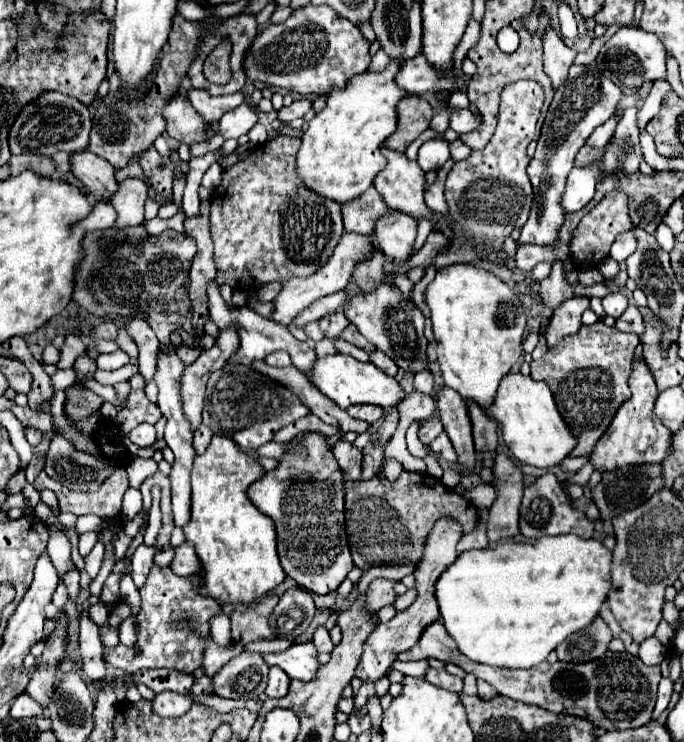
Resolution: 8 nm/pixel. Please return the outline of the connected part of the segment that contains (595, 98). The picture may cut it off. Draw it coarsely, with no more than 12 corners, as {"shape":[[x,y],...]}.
{"shape":[[571,66],[527,166],[535,196],[517,246],[553,244],[575,154],[621,88]]}

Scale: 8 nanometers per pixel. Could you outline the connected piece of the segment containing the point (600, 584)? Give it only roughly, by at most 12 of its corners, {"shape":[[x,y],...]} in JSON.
{"shape":[[573,534],[461,554],[461,654],[533,668],[593,624],[613,552]]}

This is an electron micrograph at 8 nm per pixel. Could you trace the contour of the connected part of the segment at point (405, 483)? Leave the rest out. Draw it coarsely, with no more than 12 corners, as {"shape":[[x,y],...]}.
{"shape":[[429,474],[345,484],[353,562],[417,566],[441,516],[479,510]]}

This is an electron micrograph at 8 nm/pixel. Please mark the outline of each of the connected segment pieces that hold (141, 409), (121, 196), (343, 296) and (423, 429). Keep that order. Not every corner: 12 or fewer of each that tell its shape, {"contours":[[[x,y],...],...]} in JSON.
{"contours":[[[133,376],[133,392],[115,418],[121,434],[141,422],[155,424],[161,418],[157,404],[145,396],[143,378]],[[139,178],[121,182],[111,204],[115,228],[143,224],[149,186]],[[335,292],[315,300],[297,318],[303,328],[307,322],[321,320],[339,310],[347,292]],[[439,418],[419,426],[419,440],[429,446],[443,432]]]}

